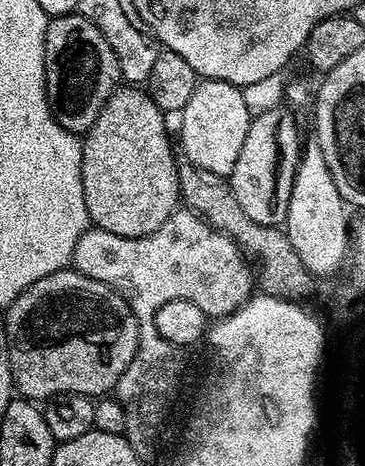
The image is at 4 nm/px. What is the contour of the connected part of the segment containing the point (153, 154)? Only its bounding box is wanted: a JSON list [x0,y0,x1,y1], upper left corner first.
[82,84,181,238]

